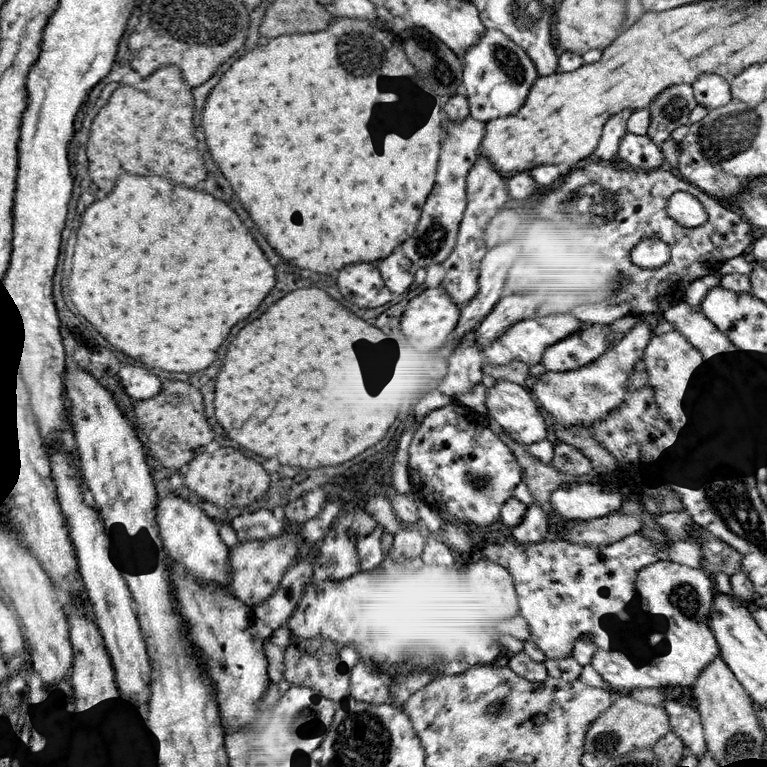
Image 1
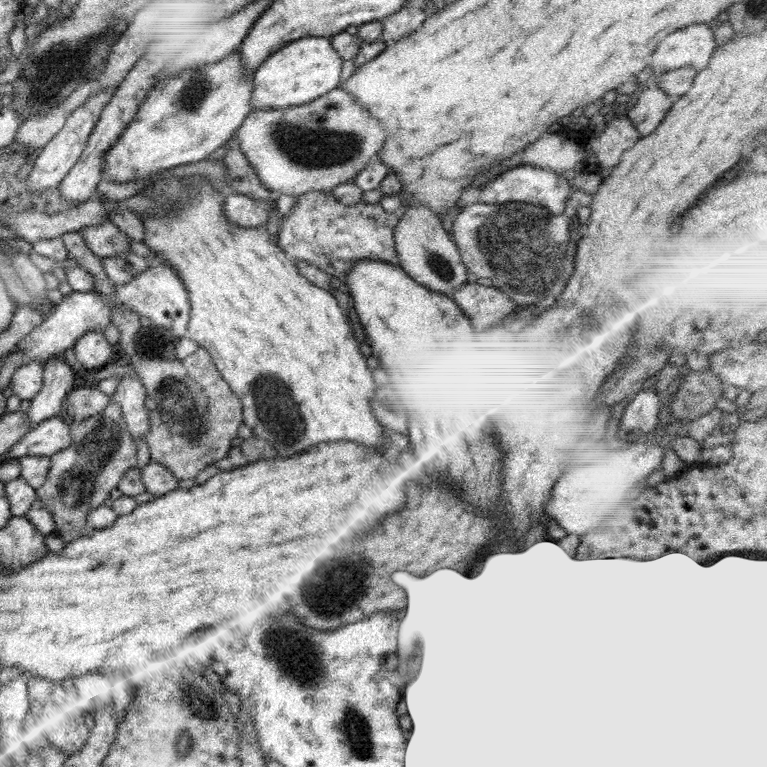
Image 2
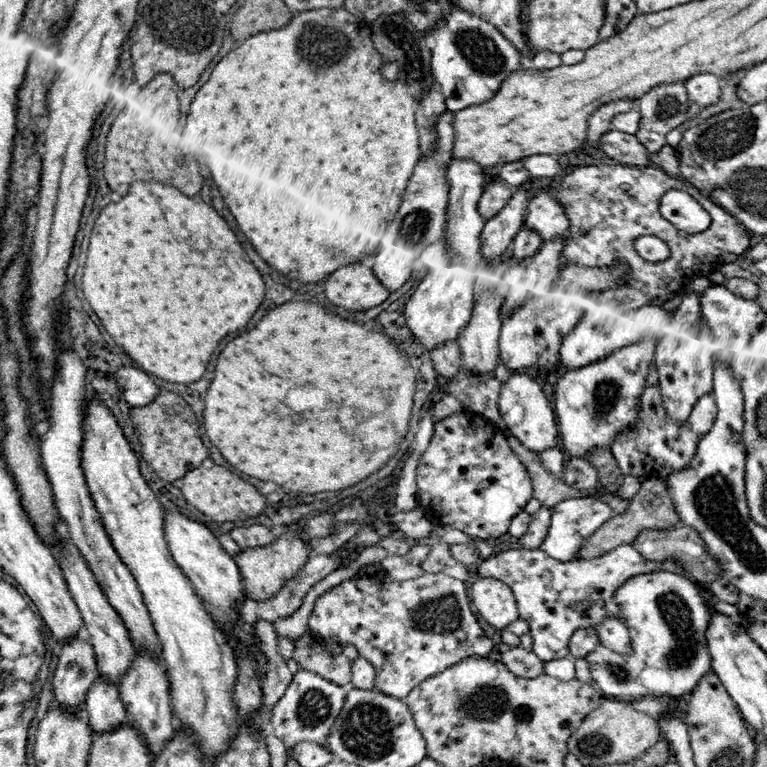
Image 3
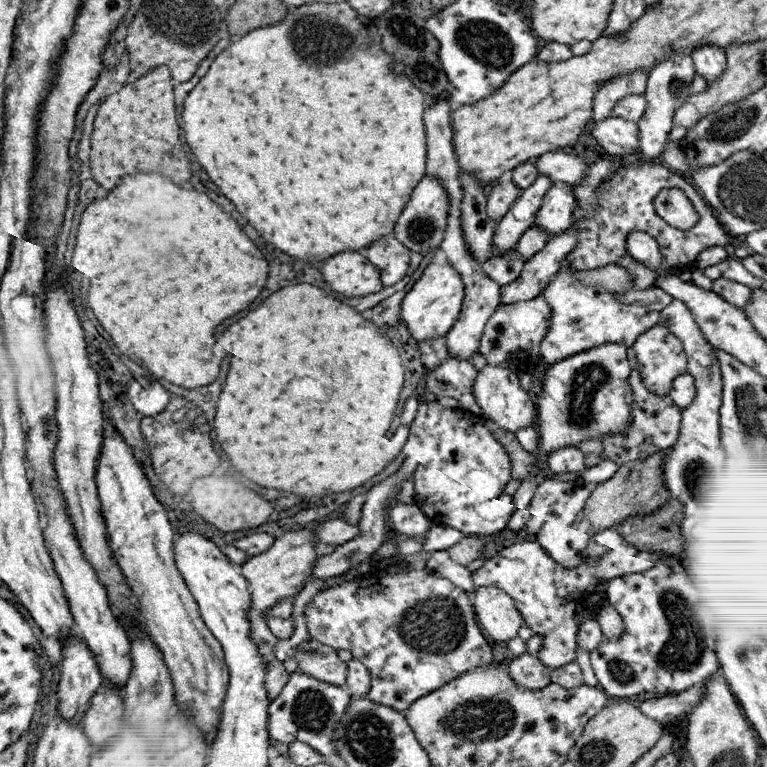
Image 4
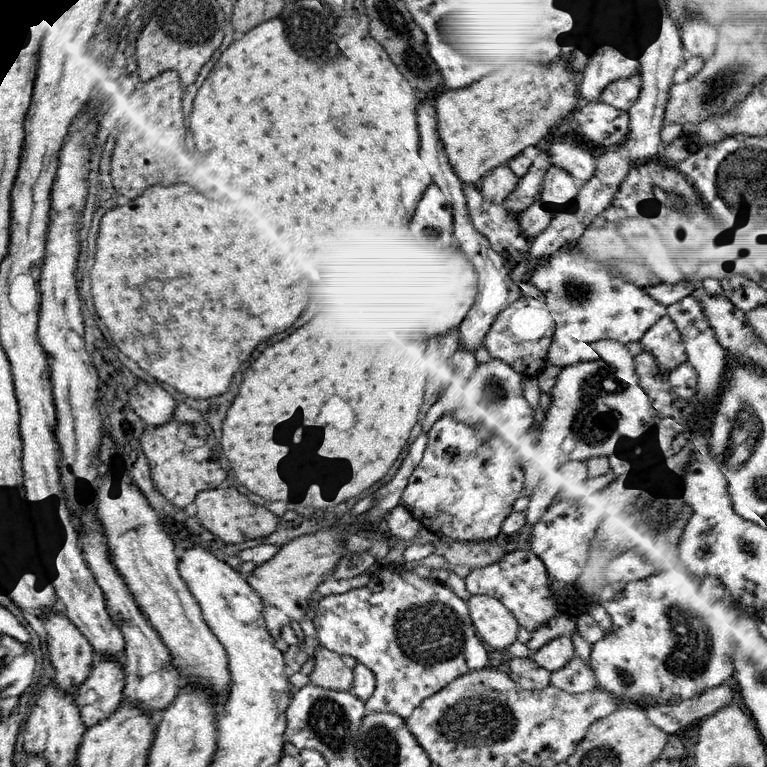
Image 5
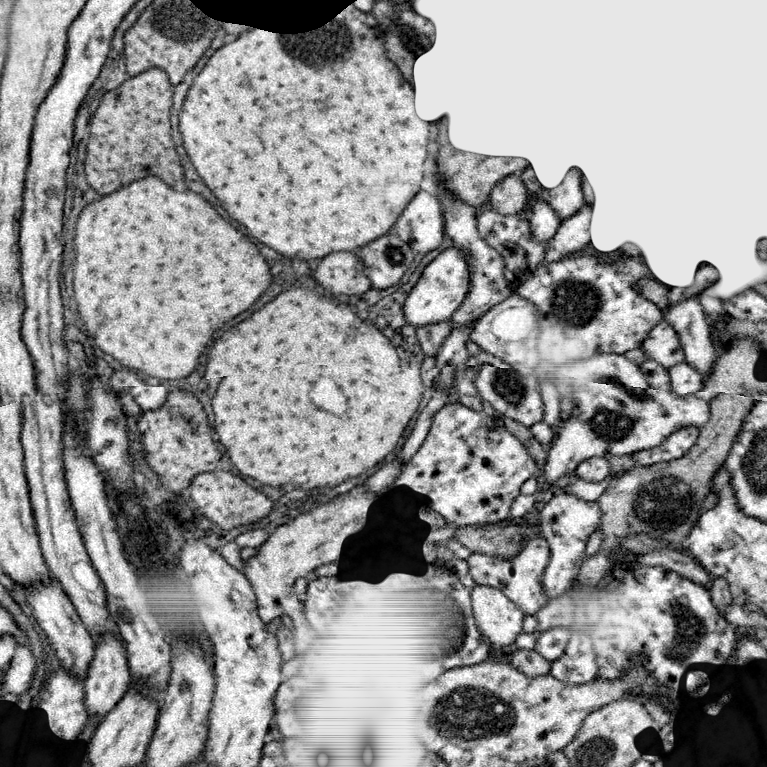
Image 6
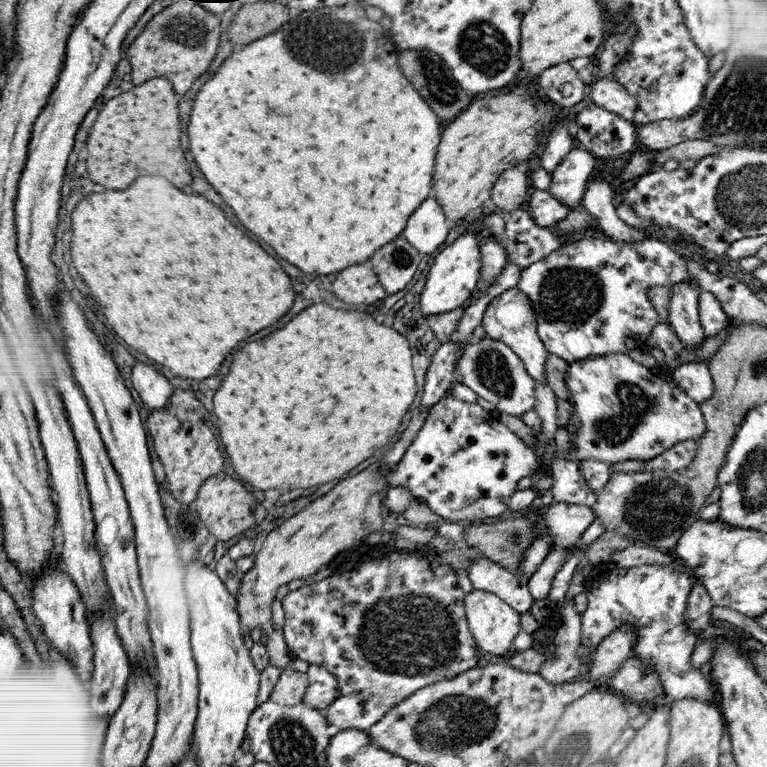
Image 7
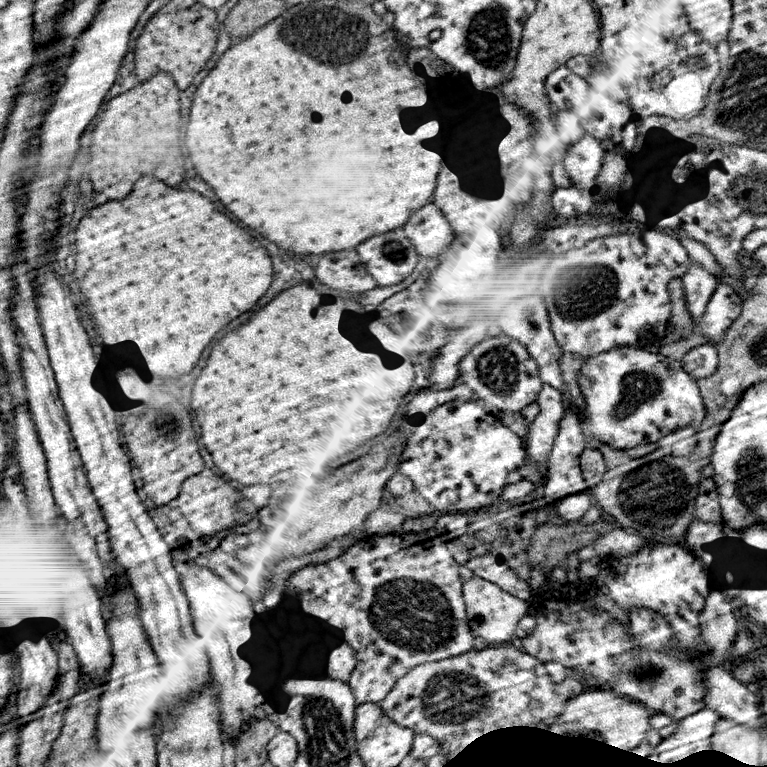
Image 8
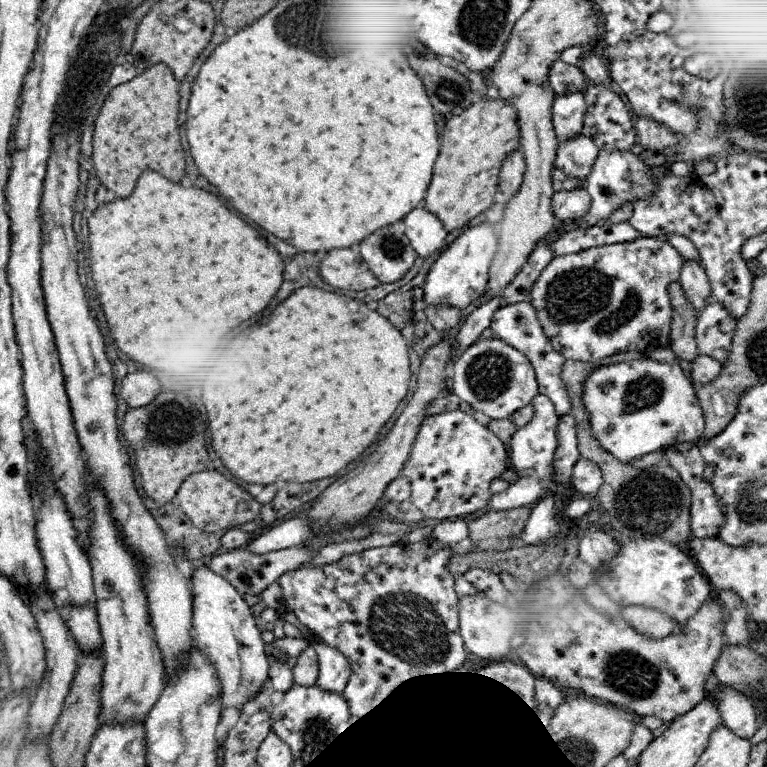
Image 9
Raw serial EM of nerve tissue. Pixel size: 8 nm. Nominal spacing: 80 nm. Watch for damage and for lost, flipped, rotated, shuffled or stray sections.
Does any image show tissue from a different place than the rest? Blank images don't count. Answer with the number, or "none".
2

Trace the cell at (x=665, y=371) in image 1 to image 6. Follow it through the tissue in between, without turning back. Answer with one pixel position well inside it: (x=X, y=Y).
(x=663, y=345)

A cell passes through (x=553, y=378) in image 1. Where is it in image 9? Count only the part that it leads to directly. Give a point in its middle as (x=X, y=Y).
(x=635, y=408)

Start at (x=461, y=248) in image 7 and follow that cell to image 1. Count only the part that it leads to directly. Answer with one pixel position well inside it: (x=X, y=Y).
(x=427, y=323)

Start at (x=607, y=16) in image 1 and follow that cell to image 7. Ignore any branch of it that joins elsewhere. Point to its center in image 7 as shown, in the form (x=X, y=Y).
(x=565, y=22)

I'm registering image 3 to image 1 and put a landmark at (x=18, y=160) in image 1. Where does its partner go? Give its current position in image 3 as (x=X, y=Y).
(x=38, y=165)

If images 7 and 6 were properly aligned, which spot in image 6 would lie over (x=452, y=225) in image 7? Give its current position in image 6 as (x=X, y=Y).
(x=446, y=225)

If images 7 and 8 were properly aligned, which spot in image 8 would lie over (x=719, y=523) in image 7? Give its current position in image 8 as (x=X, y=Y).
(x=720, y=509)

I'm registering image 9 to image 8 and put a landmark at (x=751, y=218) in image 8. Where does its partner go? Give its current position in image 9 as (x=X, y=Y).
(x=754, y=225)

